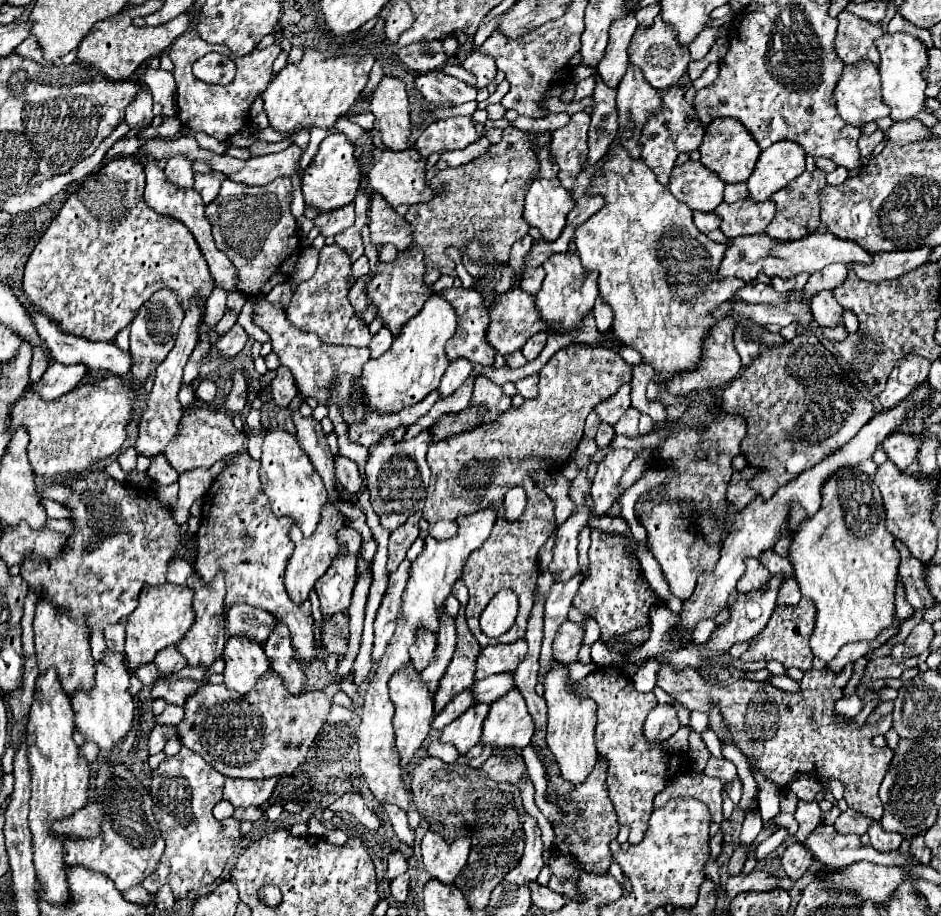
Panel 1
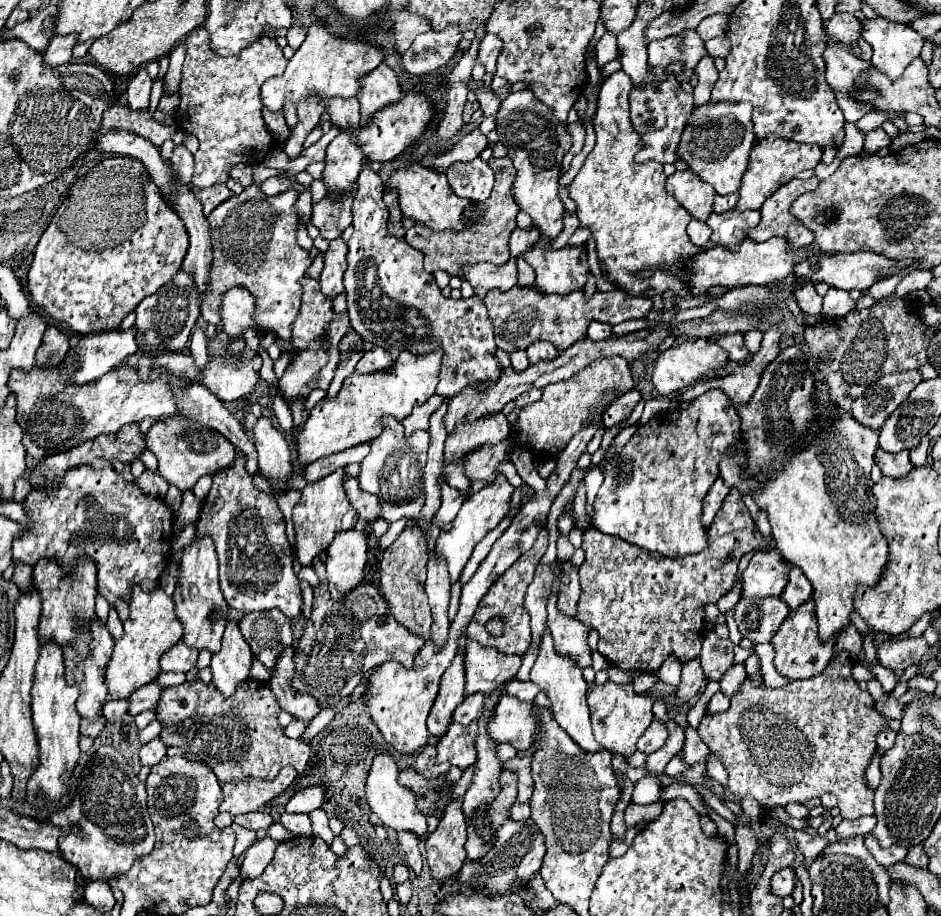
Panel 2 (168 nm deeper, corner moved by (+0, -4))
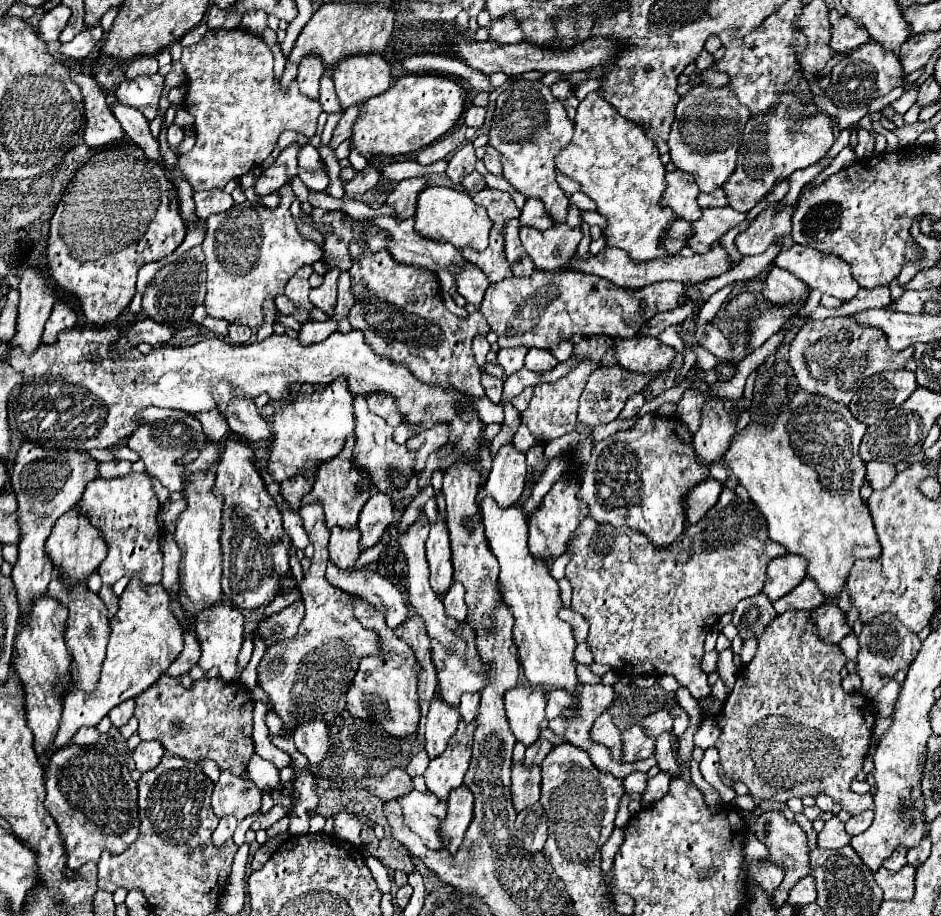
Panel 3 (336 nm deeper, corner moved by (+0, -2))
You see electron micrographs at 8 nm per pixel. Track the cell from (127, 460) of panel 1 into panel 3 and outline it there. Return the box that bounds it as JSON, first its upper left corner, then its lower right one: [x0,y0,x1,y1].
[98,461,130,479]

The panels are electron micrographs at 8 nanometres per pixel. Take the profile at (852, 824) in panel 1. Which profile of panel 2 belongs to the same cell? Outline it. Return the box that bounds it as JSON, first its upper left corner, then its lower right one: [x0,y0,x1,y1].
[836,817,874,837]

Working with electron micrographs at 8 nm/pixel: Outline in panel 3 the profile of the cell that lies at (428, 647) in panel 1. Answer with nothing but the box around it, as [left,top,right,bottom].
[256,505,380,737]

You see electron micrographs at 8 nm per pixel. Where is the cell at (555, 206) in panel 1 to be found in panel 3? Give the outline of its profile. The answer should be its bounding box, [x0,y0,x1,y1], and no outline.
[490,81,574,223]

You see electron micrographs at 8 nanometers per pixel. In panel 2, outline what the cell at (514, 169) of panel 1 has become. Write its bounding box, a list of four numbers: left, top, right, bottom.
[406,157,520,279]

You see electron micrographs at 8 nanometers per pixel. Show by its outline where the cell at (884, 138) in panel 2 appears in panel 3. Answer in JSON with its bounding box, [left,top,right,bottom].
[856,127,874,159]

